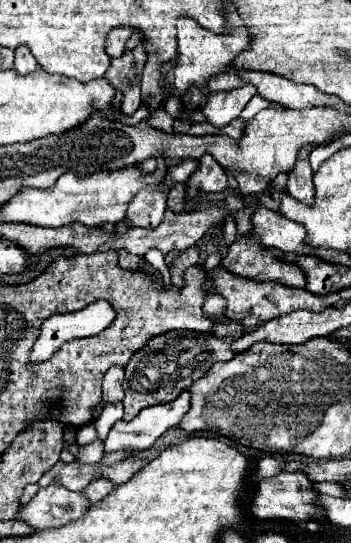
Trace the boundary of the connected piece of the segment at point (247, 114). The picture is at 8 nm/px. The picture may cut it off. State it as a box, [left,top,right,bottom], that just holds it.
[240,94,286,121]

